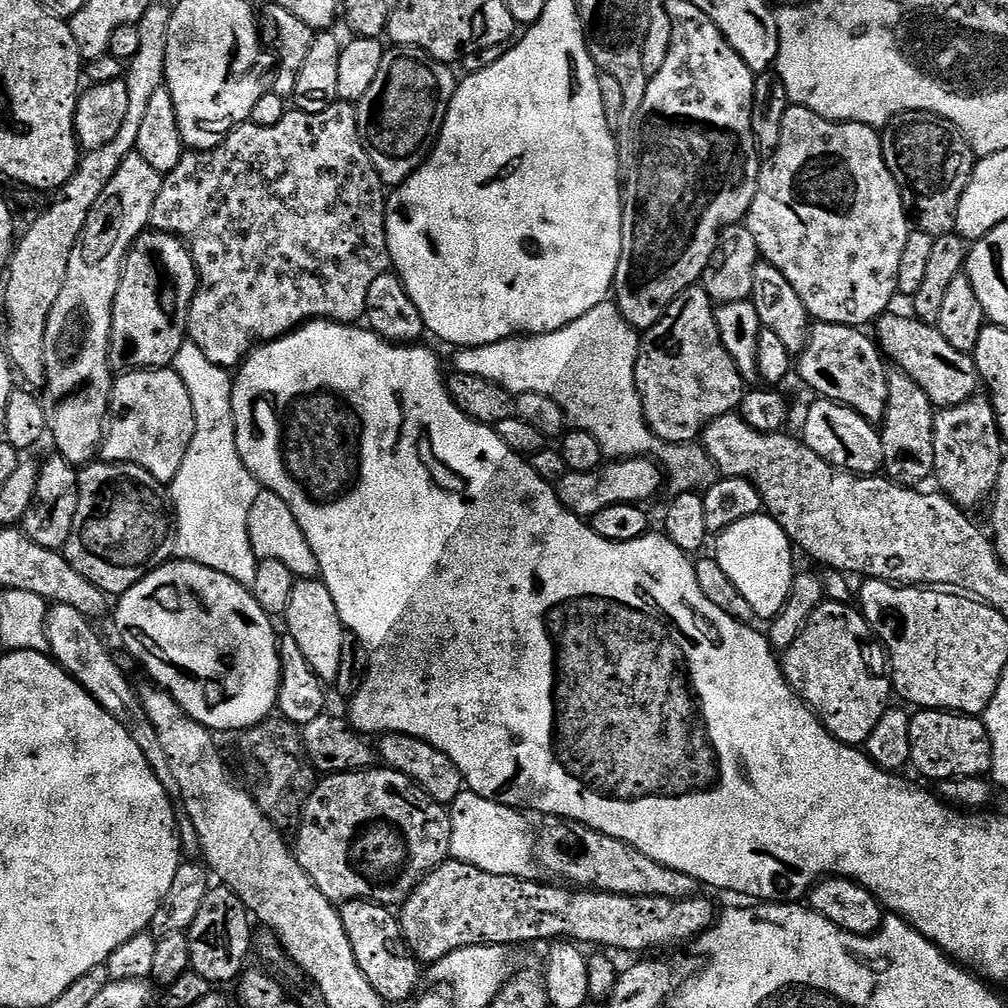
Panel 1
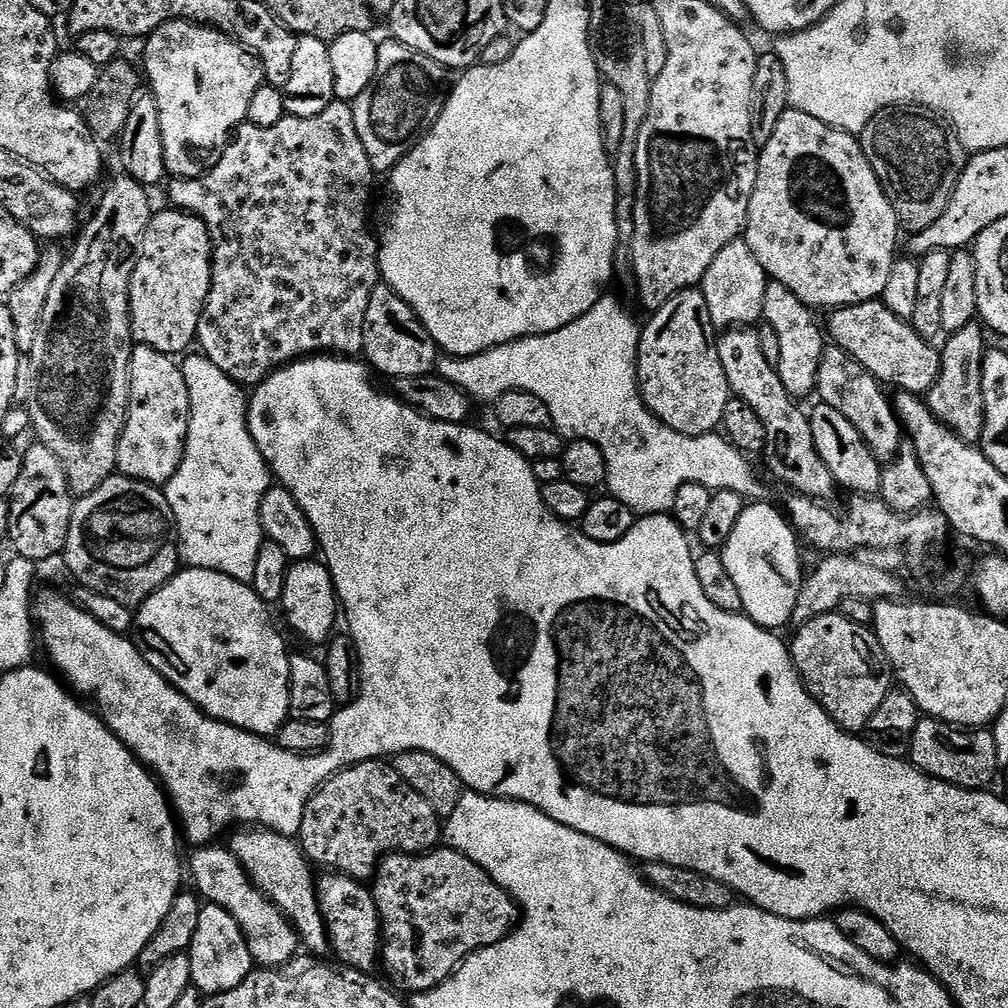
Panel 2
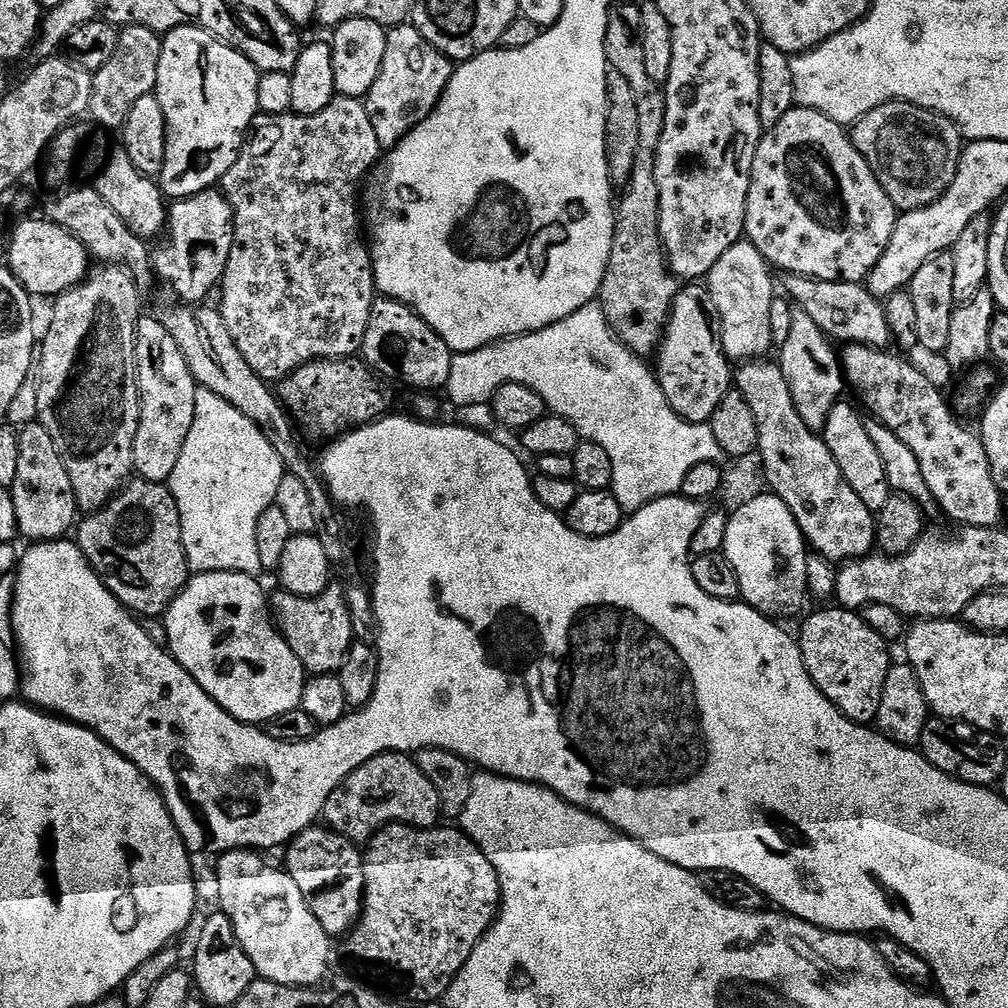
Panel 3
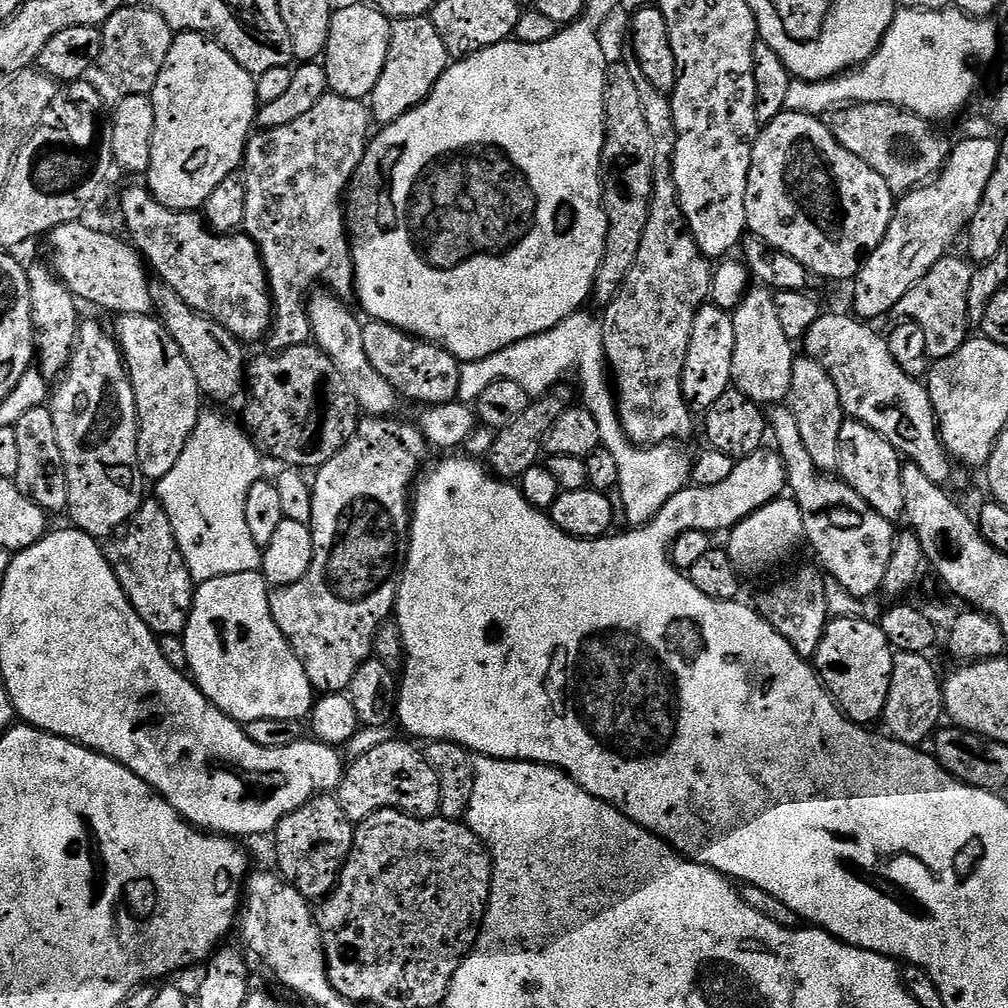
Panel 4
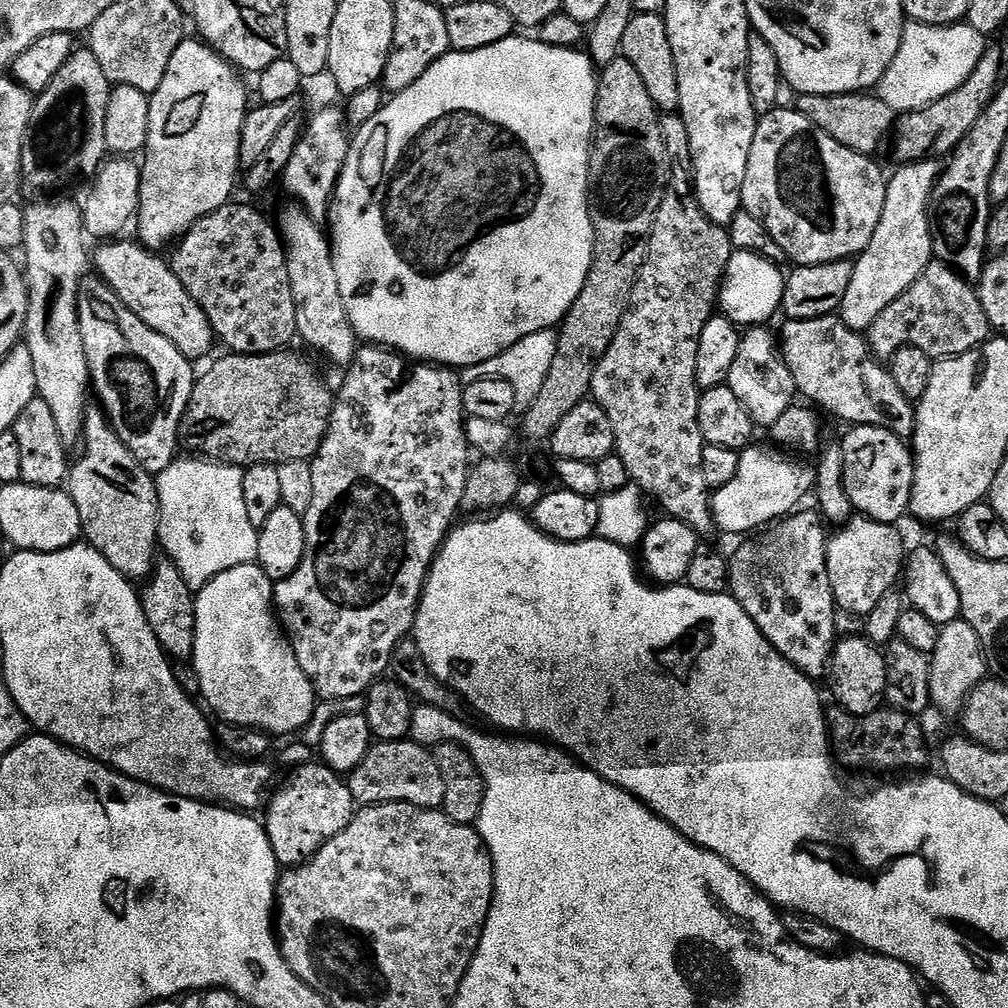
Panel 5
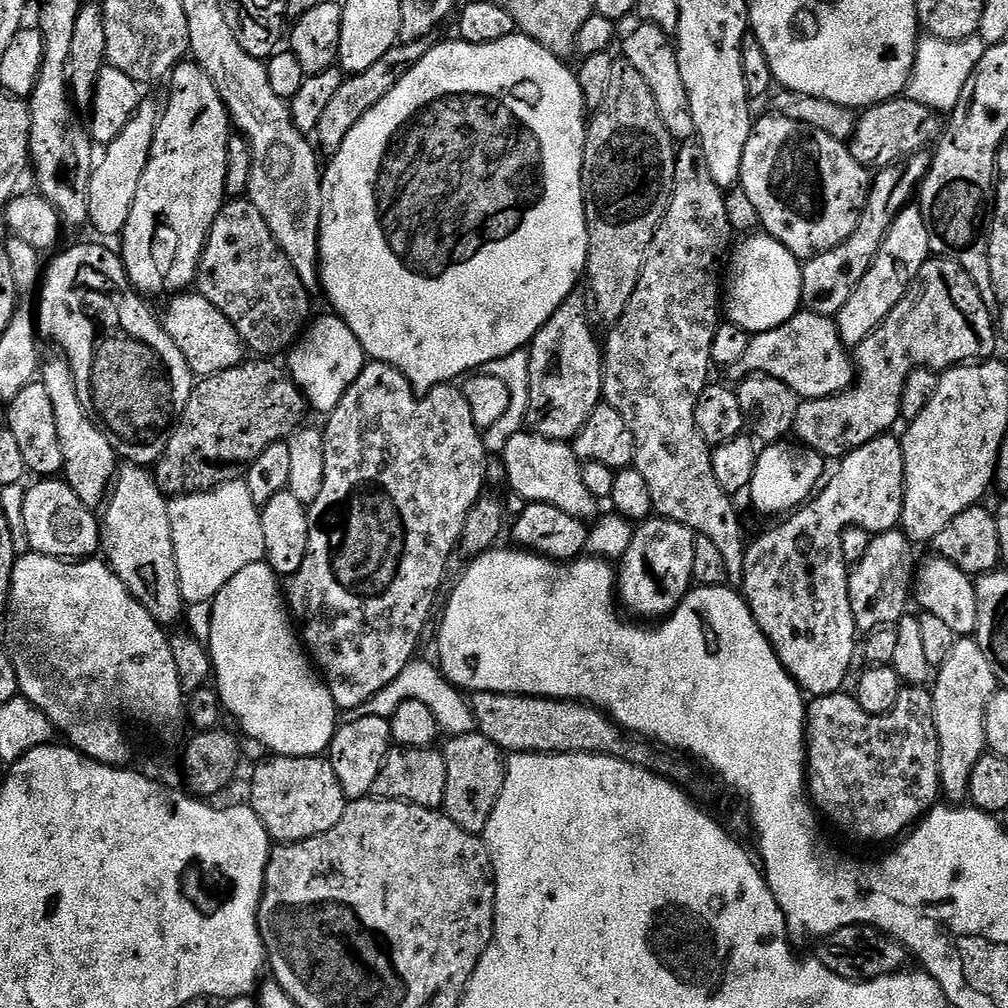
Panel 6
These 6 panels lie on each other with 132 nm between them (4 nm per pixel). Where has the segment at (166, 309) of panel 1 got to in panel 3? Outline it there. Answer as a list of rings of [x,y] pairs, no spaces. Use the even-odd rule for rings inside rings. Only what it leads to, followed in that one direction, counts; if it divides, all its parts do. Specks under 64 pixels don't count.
[[[209,190],[171,205],[170,236],[172,249],[160,248],[154,252],[154,272],[181,296],[183,303],[196,306],[221,283],[222,266],[230,258],[236,233],[236,215],[224,197],[223,191]]]

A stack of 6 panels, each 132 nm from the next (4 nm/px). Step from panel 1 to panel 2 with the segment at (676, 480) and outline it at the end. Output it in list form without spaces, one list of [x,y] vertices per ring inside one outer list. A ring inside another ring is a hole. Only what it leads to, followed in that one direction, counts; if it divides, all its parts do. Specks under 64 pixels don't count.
[[[616,296],[600,297],[582,318],[541,336],[526,336],[523,340],[512,340],[497,348],[479,352],[477,356],[448,356],[438,364],[439,375],[457,384],[475,401],[495,402],[502,394],[517,388],[526,390],[538,398],[550,410],[552,424],[565,438],[590,440],[606,454],[608,479],[606,488],[637,514],[659,516],[671,513],[674,498],[686,482],[698,482],[717,492],[734,490],[748,502],[764,502],[769,499],[768,488],[752,469],[747,455],[732,447],[723,435],[687,436],[663,424],[649,410],[640,395],[640,377],[636,374],[636,355],[640,349],[641,325],[624,309]]]

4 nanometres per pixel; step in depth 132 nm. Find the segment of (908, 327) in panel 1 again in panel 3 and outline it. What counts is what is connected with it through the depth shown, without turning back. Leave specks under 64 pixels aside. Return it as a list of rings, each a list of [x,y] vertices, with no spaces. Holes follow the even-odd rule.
[[[794,272],[783,277],[786,296],[799,311],[810,314],[810,319],[818,325],[833,341],[844,340],[845,345],[865,344],[871,348],[887,349],[893,343],[892,327],[884,313],[884,305],[863,283],[851,284],[850,282],[826,282],[822,278],[810,278]]]

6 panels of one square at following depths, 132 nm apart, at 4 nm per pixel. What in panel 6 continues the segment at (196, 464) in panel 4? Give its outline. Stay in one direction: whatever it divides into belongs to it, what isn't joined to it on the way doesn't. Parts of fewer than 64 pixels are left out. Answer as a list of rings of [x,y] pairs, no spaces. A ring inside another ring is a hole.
[[[243,479],[211,488],[209,492],[175,497],[168,505],[168,513],[178,566],[178,590],[182,590],[185,605],[207,605],[238,570],[264,560],[260,508],[250,498]]]

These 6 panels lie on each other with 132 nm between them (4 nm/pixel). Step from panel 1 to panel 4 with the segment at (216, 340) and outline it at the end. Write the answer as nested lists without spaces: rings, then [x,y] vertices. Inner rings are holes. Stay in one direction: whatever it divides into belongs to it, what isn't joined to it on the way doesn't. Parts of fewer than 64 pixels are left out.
[[[329,94],[320,99],[314,110],[290,122],[290,126],[269,128],[261,131],[261,136],[256,134],[249,139],[242,161],[243,167],[248,167],[244,224],[246,235],[258,246],[264,259],[268,288],[272,292],[274,327],[266,340],[266,344],[272,347],[269,349],[293,348],[312,340],[306,301],[317,286],[327,286],[341,298],[353,295],[356,267],[352,265],[352,245],[346,231],[346,193],[352,183],[352,175],[368,149],[368,127],[373,127],[373,124],[365,101]]]

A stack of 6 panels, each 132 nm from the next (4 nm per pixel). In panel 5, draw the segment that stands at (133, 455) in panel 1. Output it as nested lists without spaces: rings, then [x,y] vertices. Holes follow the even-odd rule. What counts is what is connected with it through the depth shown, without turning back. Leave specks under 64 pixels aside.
[[[99,278],[85,279],[82,285],[82,291],[79,296],[79,314],[80,314],[80,329],[82,330],[82,340],[86,346],[86,358],[88,359],[88,375],[90,377],[90,388],[100,401],[99,407],[102,409],[105,416],[108,417],[108,423],[112,425],[113,430],[122,438],[125,446],[134,454],[134,458],[142,467],[150,473],[158,474],[162,470],[166,470],[170,465],[176,463],[179,449],[182,444],[182,437],[179,433],[180,424],[184,420],[184,415],[188,409],[188,404],[192,401],[192,387],[196,385],[198,376],[194,371],[193,365],[178,351],[171,342],[166,338],[162,338],[162,334],[158,334],[154,330],[150,330],[150,326],[146,326],[146,322],[142,322],[142,318],[135,316],[128,307],[123,304],[117,296],[112,293],[111,288]]]

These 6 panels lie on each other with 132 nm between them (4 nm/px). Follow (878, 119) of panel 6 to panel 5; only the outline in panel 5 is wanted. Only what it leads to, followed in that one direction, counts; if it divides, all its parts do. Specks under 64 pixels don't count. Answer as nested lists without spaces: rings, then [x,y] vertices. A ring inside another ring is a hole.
[[[985,47],[982,58],[976,64],[976,69],[966,78],[958,90],[946,94],[946,98],[938,98],[925,108],[903,113],[894,125],[890,136],[890,148],[896,151],[896,156],[904,164],[916,164],[919,160],[934,160],[947,157],[955,152],[956,147],[970,134],[970,126],[978,122],[978,114],[986,110],[986,106],[994,98],[996,89],[1000,87],[1004,72],[1004,52],[1000,48]]]

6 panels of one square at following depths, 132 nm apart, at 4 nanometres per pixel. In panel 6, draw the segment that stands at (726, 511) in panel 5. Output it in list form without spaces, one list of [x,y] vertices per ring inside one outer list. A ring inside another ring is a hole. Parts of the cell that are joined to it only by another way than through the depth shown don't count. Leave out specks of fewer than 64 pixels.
[[[769,443],[759,449],[756,458],[754,476],[747,495],[752,496],[753,506],[768,516],[774,515],[775,512],[788,514],[799,508],[817,491],[818,485],[826,476],[826,471],[824,472],[825,457],[818,455],[812,448],[788,443]]]

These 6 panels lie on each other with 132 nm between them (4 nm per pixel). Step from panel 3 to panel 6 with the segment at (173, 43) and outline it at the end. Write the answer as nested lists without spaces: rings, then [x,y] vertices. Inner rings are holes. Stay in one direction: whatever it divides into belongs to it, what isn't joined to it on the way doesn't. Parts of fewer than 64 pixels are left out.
[[[195,62],[177,64],[171,73],[171,80],[172,93],[168,96],[168,109],[165,112],[163,109],[159,117],[148,155],[148,165],[142,174],[142,182],[138,182],[138,194],[134,194],[134,206],[122,233],[122,259],[124,268],[128,271],[128,281],[137,292],[148,298],[180,294],[195,285],[196,271],[212,229],[212,219],[220,211],[226,196],[224,183],[230,135],[226,106],[214,82],[210,82],[210,78]]]

